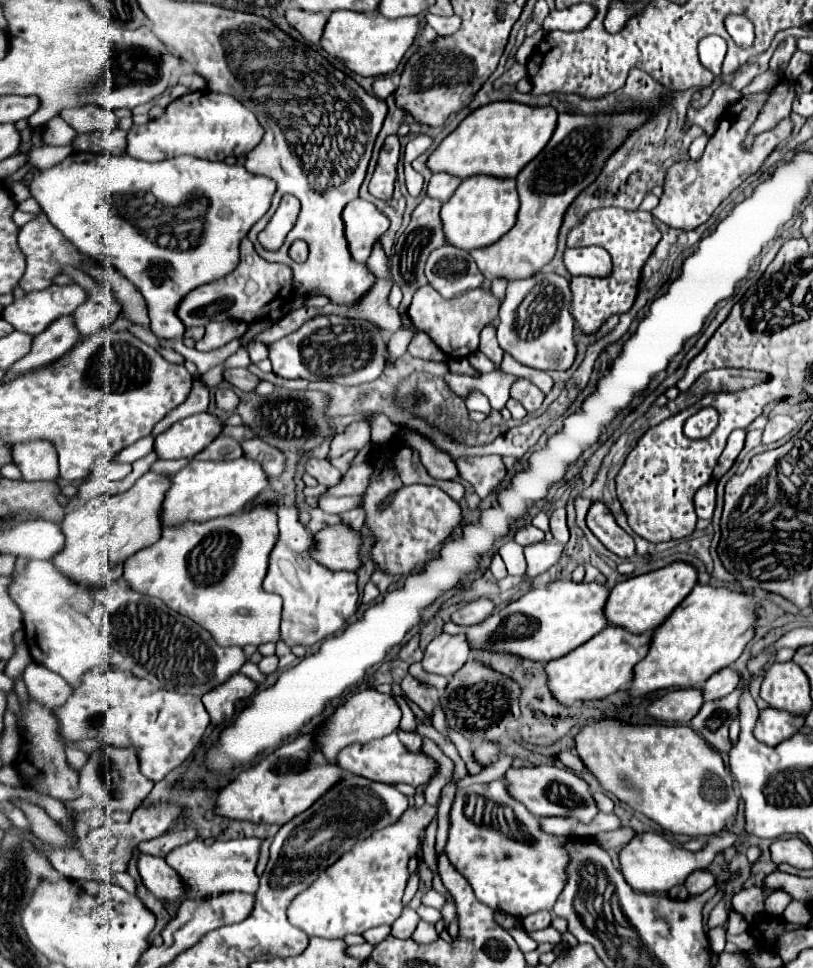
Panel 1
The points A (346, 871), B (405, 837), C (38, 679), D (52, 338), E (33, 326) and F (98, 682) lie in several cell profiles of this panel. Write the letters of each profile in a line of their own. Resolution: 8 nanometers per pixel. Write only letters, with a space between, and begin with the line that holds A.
A B
C
D
E
F

